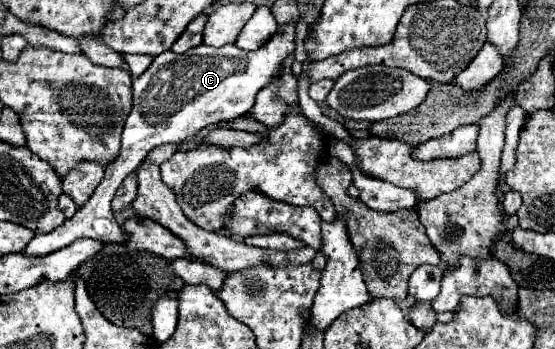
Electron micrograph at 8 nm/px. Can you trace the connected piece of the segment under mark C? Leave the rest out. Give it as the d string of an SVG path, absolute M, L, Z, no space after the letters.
M284 24L280 28L282 30L278 30L270 38L270 42L256 52L234 48L234 44L226 44L220 48L200 44L186 54L174 54L170 50L158 54L152 66L132 82L134 106L126 118L126 126L122 132L122 152L112 164L106 166L104 178L94 190L92 198L70 220L52 230L52 234L36 234L26 246L24 254L46 256L80 238L92 238L104 244L126 242L126 234L114 220L114 214L110 210L110 202L122 180L132 170L136 170L146 154L156 146L168 142L180 144L210 124L228 122L250 112L256 94L278 78L278 74L284 70L286 58L294 52L296 24Z

